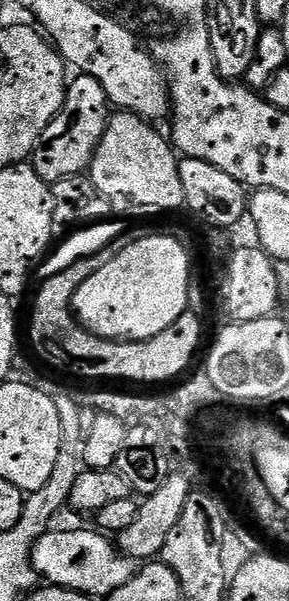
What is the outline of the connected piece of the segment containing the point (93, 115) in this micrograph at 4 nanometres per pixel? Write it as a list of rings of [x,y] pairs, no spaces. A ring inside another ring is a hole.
[[[76,75],[73,81],[71,78],[64,90],[64,102],[58,115],[48,124],[46,131],[42,131],[40,142],[32,152],[32,169],[49,183],[84,173],[92,164],[92,157],[108,126],[109,116],[110,102],[106,91],[102,91],[102,83],[83,75]]]

